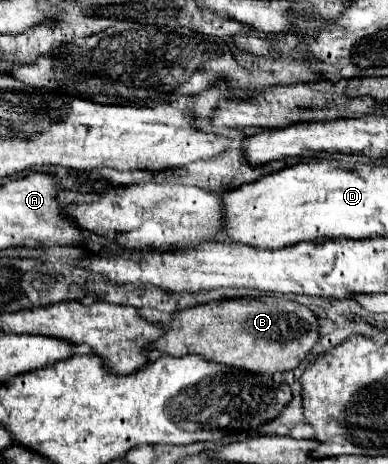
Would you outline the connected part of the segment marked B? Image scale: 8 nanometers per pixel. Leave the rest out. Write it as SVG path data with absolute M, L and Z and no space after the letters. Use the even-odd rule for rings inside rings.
M283 296L233 298L205 302L177 312L165 326L165 338L157 340L157 350L171 356L199 354L205 360L221 362L255 374L289 372L297 368L319 342L319 318L307 306Z

